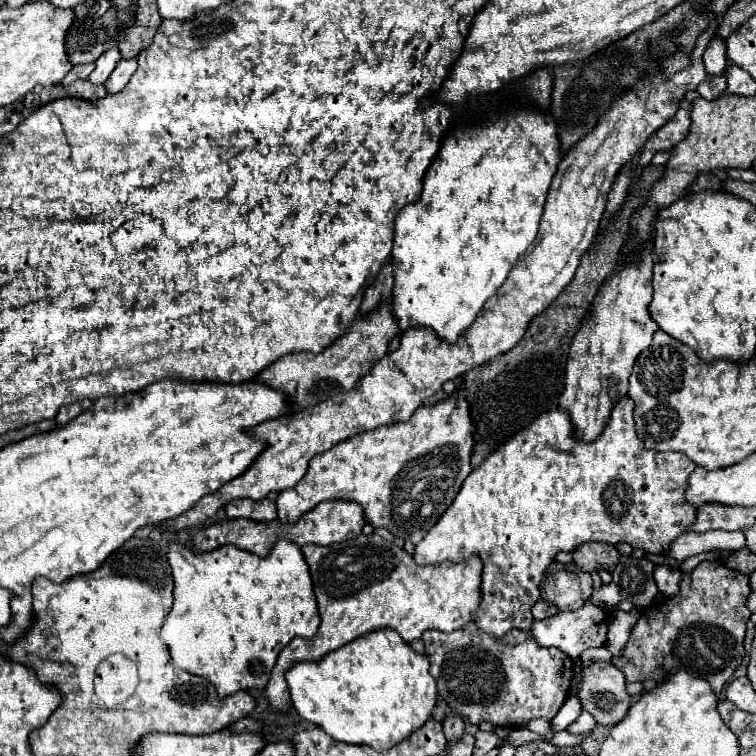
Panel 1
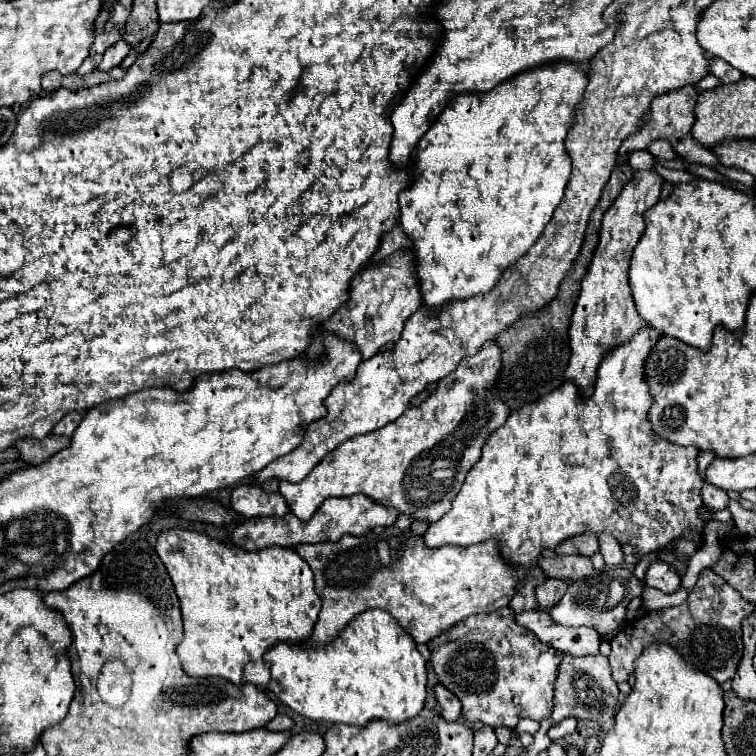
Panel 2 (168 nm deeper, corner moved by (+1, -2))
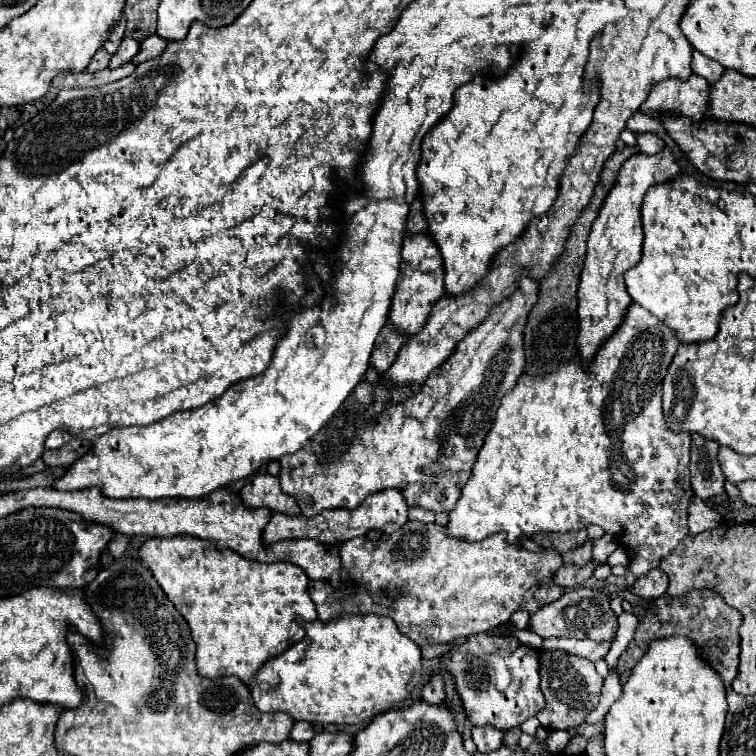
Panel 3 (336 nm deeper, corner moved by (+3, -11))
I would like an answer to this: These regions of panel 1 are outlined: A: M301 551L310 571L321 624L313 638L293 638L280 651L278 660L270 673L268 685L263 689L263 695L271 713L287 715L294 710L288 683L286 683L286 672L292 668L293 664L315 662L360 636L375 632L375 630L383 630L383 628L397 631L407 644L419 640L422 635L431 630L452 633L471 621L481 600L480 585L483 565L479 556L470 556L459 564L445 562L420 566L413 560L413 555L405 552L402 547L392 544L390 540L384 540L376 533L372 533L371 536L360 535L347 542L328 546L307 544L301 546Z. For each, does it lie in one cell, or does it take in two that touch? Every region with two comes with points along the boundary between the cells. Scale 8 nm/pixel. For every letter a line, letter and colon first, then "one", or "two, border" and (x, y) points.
A: one

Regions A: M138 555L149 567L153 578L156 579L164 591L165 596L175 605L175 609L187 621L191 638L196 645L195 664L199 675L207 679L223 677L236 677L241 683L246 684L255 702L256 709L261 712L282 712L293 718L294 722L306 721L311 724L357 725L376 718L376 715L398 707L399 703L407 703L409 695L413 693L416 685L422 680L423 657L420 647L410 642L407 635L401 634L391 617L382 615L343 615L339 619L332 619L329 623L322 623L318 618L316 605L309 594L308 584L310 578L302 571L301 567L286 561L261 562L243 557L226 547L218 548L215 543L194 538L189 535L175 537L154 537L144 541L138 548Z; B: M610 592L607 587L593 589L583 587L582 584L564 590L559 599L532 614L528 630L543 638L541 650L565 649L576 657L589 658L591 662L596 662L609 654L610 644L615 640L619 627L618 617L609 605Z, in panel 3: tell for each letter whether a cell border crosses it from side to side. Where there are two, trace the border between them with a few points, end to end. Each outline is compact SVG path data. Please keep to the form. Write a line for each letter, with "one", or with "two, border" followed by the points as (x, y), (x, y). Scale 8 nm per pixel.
A: two, border (318, 618), (305, 627), (305, 633), (299, 640), (269, 658), (254, 673), (248, 686)
B: two, border (543, 638), (566, 636), (610, 643)

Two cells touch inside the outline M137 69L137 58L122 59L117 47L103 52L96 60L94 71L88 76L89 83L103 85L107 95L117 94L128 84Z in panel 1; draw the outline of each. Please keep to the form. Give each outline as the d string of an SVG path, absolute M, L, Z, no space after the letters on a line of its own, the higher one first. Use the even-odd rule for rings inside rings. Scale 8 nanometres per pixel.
M117 47L103 52L96 60L94 71L88 76L89 83L103 85L109 80L110 74L117 67L119 60L122 59Z
M130 58L128 60L119 60L117 67L109 76L103 86L106 88L107 95L117 94L124 89L128 84L130 77L133 76L137 69L137 58Z

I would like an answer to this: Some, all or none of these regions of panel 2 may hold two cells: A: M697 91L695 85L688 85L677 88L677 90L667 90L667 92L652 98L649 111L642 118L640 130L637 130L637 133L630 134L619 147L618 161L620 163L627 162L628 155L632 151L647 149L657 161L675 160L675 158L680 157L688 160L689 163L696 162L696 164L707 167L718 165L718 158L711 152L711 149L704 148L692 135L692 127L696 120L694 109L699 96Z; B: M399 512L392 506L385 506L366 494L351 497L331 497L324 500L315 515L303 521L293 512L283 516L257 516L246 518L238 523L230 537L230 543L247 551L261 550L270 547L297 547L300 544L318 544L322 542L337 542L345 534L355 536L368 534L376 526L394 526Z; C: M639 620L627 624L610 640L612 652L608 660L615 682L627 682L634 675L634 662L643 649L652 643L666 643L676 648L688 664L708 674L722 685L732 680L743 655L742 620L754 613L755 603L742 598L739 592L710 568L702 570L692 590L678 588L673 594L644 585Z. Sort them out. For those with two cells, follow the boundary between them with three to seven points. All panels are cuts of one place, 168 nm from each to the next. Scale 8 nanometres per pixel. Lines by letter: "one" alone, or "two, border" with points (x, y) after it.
A: two, border (645, 148), (653, 139), (665, 138), (678, 156)
B: one
C: two, border (688, 591), (687, 597), (677, 605), (643, 612)

